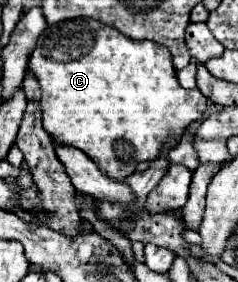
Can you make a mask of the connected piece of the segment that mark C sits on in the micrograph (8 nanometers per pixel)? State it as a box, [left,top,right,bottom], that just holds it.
[29,17,207,179]

